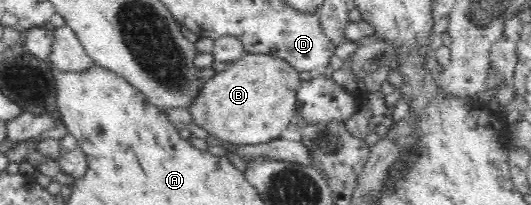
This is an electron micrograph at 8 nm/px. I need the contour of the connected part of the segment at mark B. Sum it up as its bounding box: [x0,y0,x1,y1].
[188,53,302,145]

